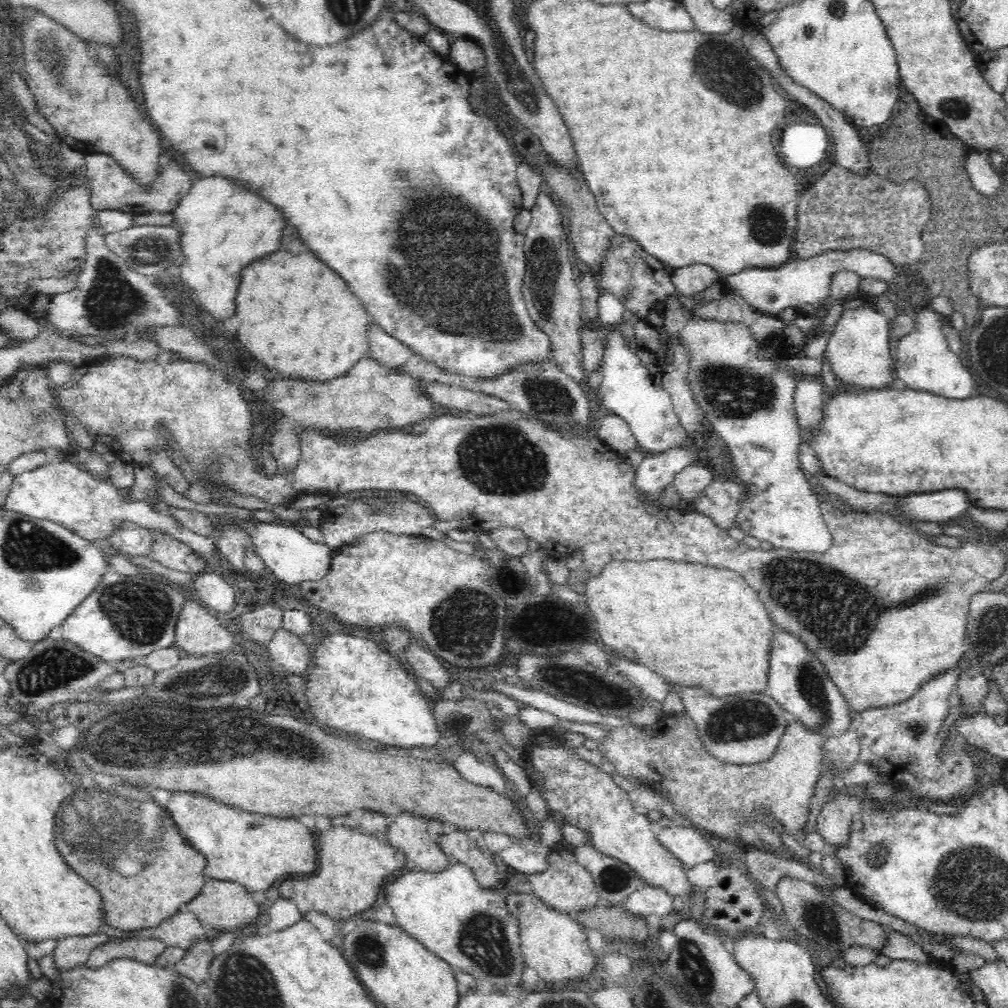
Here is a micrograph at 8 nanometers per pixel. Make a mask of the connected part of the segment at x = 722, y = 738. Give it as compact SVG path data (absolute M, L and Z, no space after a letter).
M697 687L681 688L679 696L684 710L698 726L702 744L714 758L732 765L754 765L770 760L780 745L790 716L780 704L765 693L743 693L713 698Z

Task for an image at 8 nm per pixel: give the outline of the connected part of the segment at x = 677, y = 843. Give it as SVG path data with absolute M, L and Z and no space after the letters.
M674 824L656 831L656 837L685 868L692 868L696 864L719 858L719 851L704 839L704 831L696 826L684 827Z

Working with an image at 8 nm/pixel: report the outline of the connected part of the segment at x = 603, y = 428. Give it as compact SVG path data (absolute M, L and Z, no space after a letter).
M606 415L596 420L598 438L612 450L624 454L628 450L637 449L637 440L631 433L629 424L618 415Z

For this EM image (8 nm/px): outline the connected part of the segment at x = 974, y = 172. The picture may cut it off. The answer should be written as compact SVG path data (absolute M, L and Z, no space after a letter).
M968 148L965 156L965 169L971 185L984 196L993 197L999 193L1005 184L1004 177L1000 177L1001 170L994 169L983 152Z

